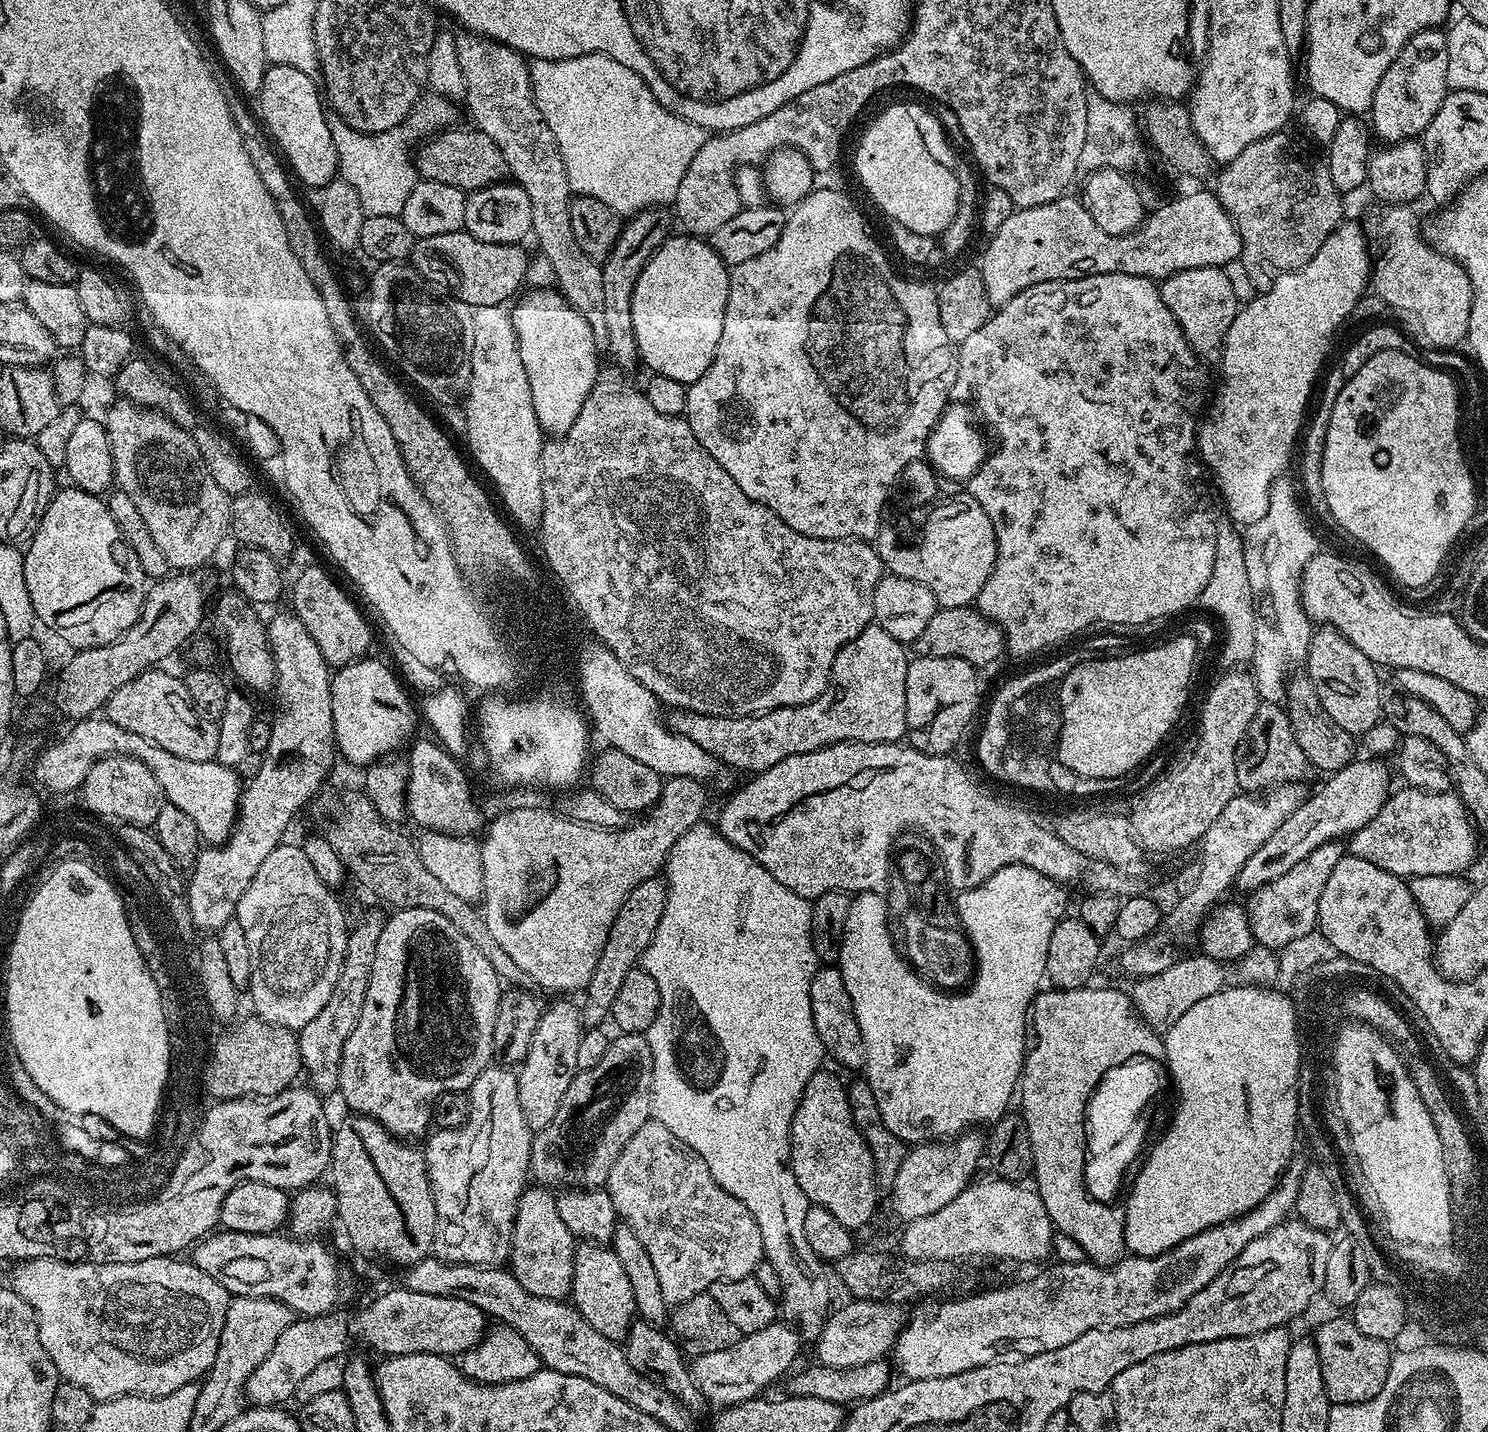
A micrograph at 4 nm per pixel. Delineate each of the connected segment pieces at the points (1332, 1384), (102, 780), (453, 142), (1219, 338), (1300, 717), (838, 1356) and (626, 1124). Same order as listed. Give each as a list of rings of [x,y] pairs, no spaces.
[[[1336,1314],[1333,1320],[1324,1320],[1316,1328],[1314,1339],[1318,1358],[1322,1366],[1322,1378],[1326,1386],[1326,1394],[1332,1404],[1357,1404],[1366,1402],[1386,1386],[1386,1378],[1390,1374],[1390,1362],[1394,1352],[1389,1341],[1370,1338],[1362,1334],[1351,1318],[1344,1314]]]
[[[107,756],[95,760],[84,779],[83,794],[86,806],[84,808],[93,816],[103,818],[105,821],[121,816],[121,819],[135,820],[138,827],[145,829],[155,825],[158,810],[162,810],[166,802],[158,778],[154,778],[152,771],[133,756]]]
[[[453,126],[427,137],[420,145],[419,152],[414,156],[417,173],[425,180],[445,183],[473,192],[488,188],[492,184],[503,183],[509,177],[509,170],[502,150],[486,134],[479,129],[467,126]]]
[[[1195,268],[1182,270],[1168,277],[1159,285],[1162,302],[1174,314],[1184,337],[1192,347],[1192,351],[1201,361],[1219,361],[1224,350],[1224,339],[1230,330],[1230,322],[1234,322],[1238,311],[1238,303],[1233,287],[1223,268]]]
[[[1305,673],[1297,674],[1291,675],[1285,683],[1284,708],[1290,718],[1291,729],[1294,730],[1294,736],[1306,754],[1309,765],[1324,771],[1324,774],[1331,774],[1352,762],[1356,754],[1355,737],[1334,722],[1334,718],[1326,712],[1313,681]]]
[[[849,1299],[824,1321],[824,1329],[814,1342],[816,1356],[826,1368],[853,1368],[866,1362],[884,1360],[895,1347],[896,1339],[906,1323],[906,1312],[899,1304],[882,1300]]]
[[[620,1034],[617,1035],[617,1037],[617,1040],[615,1037],[615,1039],[609,1043],[606,1054],[602,1054],[602,1058],[598,1061],[598,1066],[590,1066],[590,1070],[586,1070],[585,1072],[577,1071],[575,1078],[570,1082],[570,1090],[566,1090],[566,1098],[562,1098],[562,1106],[558,1106],[558,1114],[554,1114],[550,1126],[546,1126],[541,1132],[533,1135],[530,1176],[537,1185],[543,1186],[549,1190],[603,1189],[608,1183],[610,1166],[614,1166],[614,1162],[618,1162],[618,1154],[622,1154],[626,1142],[630,1142],[630,1138],[634,1138],[634,1134],[638,1134],[638,1130],[642,1125],[648,1123],[652,1116],[652,1071],[654,1070],[654,1058],[652,1057],[652,1051],[648,1045],[648,1037],[644,1034]]]

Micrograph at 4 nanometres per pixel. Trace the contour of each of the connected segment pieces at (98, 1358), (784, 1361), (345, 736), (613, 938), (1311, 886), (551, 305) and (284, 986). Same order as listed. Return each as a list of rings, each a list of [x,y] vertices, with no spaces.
[[[159,1256],[146,1258],[146,1262],[126,1262],[125,1264],[67,1264],[64,1260],[21,1260],[12,1272],[10,1286],[29,1304],[36,1315],[38,1338],[50,1354],[50,1362],[58,1370],[61,1381],[82,1386],[93,1401],[115,1400],[118,1396],[169,1396],[187,1384],[196,1384],[212,1369],[214,1358],[218,1354],[222,1326],[226,1322],[226,1310],[230,1294],[210,1274],[198,1270],[198,1266],[184,1258]]]
[[[777,1322],[766,1326],[766,1330],[754,1330],[741,1335],[740,1340],[726,1350],[714,1350],[714,1354],[695,1357],[690,1364],[692,1377],[709,1405],[727,1406],[755,1400],[767,1393],[764,1391],[776,1379],[779,1381],[793,1371],[792,1363],[800,1352],[800,1344],[802,1337],[791,1323]]]
[[[372,659],[354,660],[343,665],[337,671],[340,673],[332,676],[332,717],[336,746],[343,759],[345,756],[350,763],[361,766],[369,766],[383,757],[399,753],[400,747],[413,739],[416,718],[418,722],[417,709],[412,709],[409,689],[402,683],[401,677],[396,677],[382,661]]]
[[[657,874],[646,878],[622,902],[618,914],[614,918],[614,926],[610,926],[610,934],[606,938],[606,946],[602,946],[602,954],[598,958],[598,966],[594,966],[594,974],[587,988],[583,989],[584,1004],[579,1005],[580,1023],[585,1029],[599,1028],[612,1015],[614,998],[626,974],[641,963],[646,946],[651,942],[654,930],[658,930],[658,922],[662,918],[666,880]]]
[[[1331,840],[1318,850],[1306,854],[1298,866],[1293,866],[1282,878],[1274,878],[1272,882],[1247,897],[1246,913],[1250,922],[1253,941],[1259,947],[1279,950],[1285,948],[1294,938],[1302,938],[1306,934],[1317,931],[1318,898],[1322,898],[1322,890],[1330,878],[1334,866],[1346,855],[1346,848],[1340,840]]]
[[[555,287],[526,292],[511,305],[510,315],[522,364],[526,366],[526,378],[530,381],[534,414],[538,414],[540,428],[549,437],[564,436],[574,426],[578,410],[582,410],[601,375],[600,356],[596,353],[598,338],[586,318]]]
[[[281,842],[266,854],[266,862],[258,866],[254,882],[246,886],[246,894],[242,894],[238,902],[234,919],[242,926],[246,943],[250,945],[250,993],[256,1007],[255,1015],[277,1029],[299,1030],[310,1022],[310,1018],[318,1015],[318,1010],[330,1002],[330,994],[334,994],[334,982],[338,982],[346,958],[350,920],[344,917],[344,908],[336,901],[337,893],[314,874],[314,866],[310,866],[310,858],[306,858],[303,847],[299,843],[288,843]]]

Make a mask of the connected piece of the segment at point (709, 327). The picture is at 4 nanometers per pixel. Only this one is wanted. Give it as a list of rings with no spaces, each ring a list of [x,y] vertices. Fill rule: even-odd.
[[[669,235],[638,274],[632,313],[643,367],[687,386],[702,378],[714,362],[714,350],[722,338],[722,318],[726,318],[730,268],[707,239],[676,235]]]

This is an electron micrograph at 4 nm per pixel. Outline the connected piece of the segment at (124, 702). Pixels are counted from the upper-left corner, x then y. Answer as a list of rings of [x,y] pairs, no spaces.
[[[159,667],[140,672],[138,678],[126,682],[108,699],[106,719],[130,734],[139,734],[154,746],[170,750],[178,758],[190,758],[190,762],[206,762],[216,759],[218,750],[218,724],[203,716],[194,706],[183,679],[172,672],[160,672]]]

